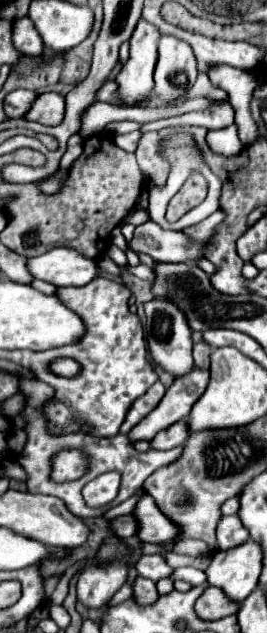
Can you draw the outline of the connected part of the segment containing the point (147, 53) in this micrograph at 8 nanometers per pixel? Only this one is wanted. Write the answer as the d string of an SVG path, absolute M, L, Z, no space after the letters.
M140 19L130 37L130 57L116 75L118 83L118 105L122 107L144 107L150 101L154 89L152 73L156 65L158 29Z

